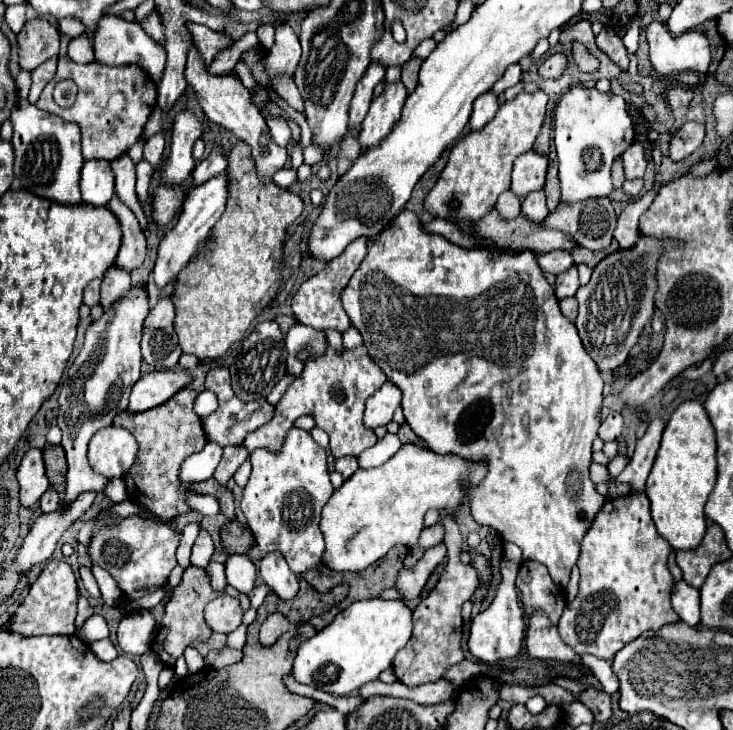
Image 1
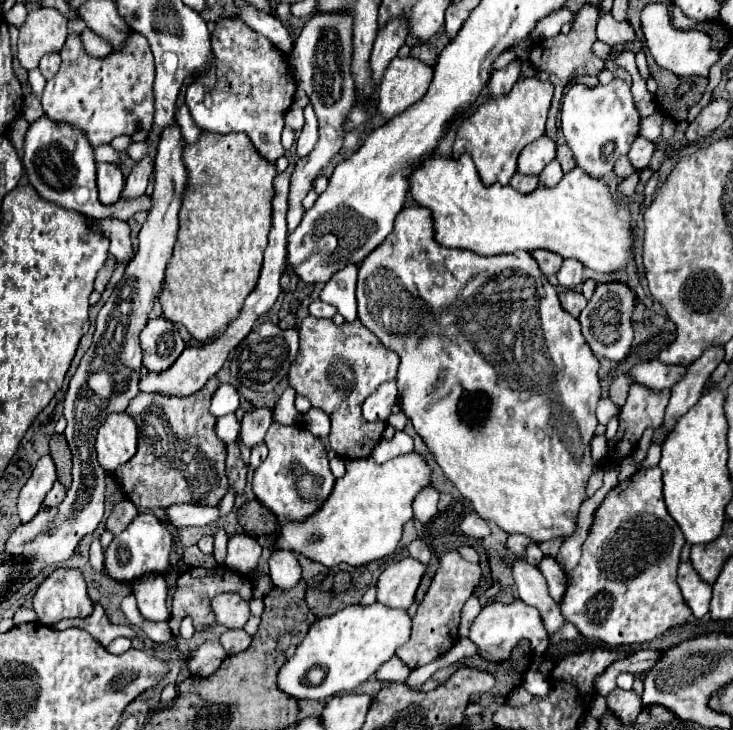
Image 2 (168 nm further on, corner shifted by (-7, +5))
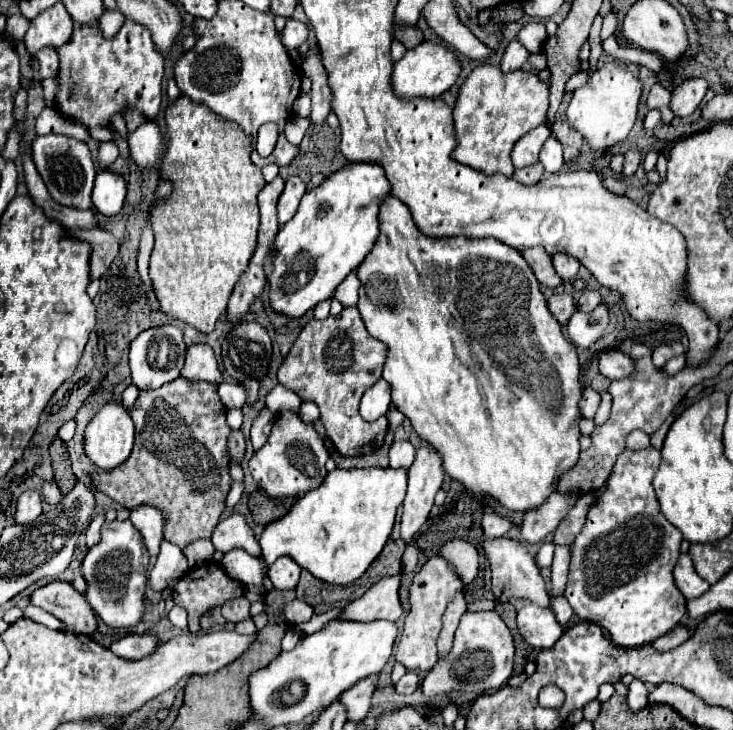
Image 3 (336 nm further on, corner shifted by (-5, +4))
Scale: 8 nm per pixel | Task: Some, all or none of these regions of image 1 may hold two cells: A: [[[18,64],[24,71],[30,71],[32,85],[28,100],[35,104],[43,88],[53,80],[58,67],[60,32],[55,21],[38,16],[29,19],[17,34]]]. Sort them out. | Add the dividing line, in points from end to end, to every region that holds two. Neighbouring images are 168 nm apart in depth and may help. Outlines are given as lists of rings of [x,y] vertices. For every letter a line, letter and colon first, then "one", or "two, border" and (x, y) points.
A: two, border (57, 57), (48, 58), (30, 71)

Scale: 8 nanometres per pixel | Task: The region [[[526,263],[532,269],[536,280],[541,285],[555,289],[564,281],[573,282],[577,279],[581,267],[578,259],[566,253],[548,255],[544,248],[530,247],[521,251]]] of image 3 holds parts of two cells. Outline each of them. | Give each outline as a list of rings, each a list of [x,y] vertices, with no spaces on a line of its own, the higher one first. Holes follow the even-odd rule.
[[[530,247],[523,249],[521,254],[541,285],[555,289],[563,283],[554,270],[552,256],[548,255],[544,248]]]
[[[557,253],[552,256],[554,270],[561,281],[571,281],[573,282],[577,279],[578,270],[581,267],[578,259],[575,259],[574,256],[566,253]]]

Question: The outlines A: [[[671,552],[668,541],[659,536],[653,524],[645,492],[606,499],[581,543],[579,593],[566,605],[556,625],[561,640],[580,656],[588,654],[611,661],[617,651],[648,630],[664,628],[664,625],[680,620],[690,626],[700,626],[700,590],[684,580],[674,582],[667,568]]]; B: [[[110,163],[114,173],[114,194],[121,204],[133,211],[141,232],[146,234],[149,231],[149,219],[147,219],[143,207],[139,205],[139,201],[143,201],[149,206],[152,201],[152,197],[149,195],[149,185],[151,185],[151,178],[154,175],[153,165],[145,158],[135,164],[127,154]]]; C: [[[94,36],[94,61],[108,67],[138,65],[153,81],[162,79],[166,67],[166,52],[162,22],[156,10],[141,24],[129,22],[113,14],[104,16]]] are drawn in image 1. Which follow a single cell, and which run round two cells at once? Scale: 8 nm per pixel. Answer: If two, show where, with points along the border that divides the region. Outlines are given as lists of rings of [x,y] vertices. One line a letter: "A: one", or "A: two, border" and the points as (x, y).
A: two, border (674, 582), (670, 595), (670, 604), (672, 610), (680, 619)
B: two, border (136, 164), (135, 194), (138, 201)
C: two, border (141, 24), (140, 26), (163, 46)

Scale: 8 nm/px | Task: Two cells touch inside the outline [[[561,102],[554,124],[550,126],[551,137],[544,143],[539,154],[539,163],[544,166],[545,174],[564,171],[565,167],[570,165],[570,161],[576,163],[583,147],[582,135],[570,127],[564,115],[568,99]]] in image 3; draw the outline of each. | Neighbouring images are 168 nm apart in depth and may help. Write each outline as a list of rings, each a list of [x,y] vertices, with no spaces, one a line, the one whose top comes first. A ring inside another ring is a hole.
[[[568,99],[561,101],[560,109],[556,113],[556,118],[554,124],[550,126],[551,134],[554,134],[554,138],[562,144],[563,148],[563,159],[566,166],[570,165],[570,161],[573,161],[573,164],[576,163],[577,158],[580,157],[580,151],[582,150],[583,138],[582,135],[578,134],[578,131],[575,131],[568,124],[566,115],[566,103]]]
[[[551,134],[544,143],[539,154],[539,163],[544,166],[545,174],[564,171],[566,164],[563,159],[562,144],[554,138],[554,134]]]

